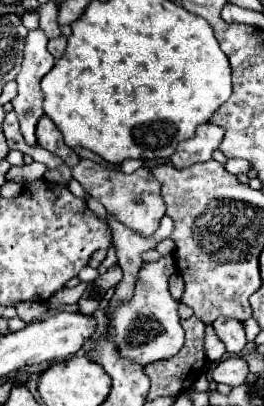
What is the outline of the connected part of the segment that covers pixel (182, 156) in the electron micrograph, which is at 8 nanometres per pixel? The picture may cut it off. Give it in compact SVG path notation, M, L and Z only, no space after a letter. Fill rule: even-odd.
M203 123L195 131L195 137L177 145L175 153L171 155L171 163L175 167L189 167L201 161L209 161L211 153L219 147L223 139L223 129L213 123Z

